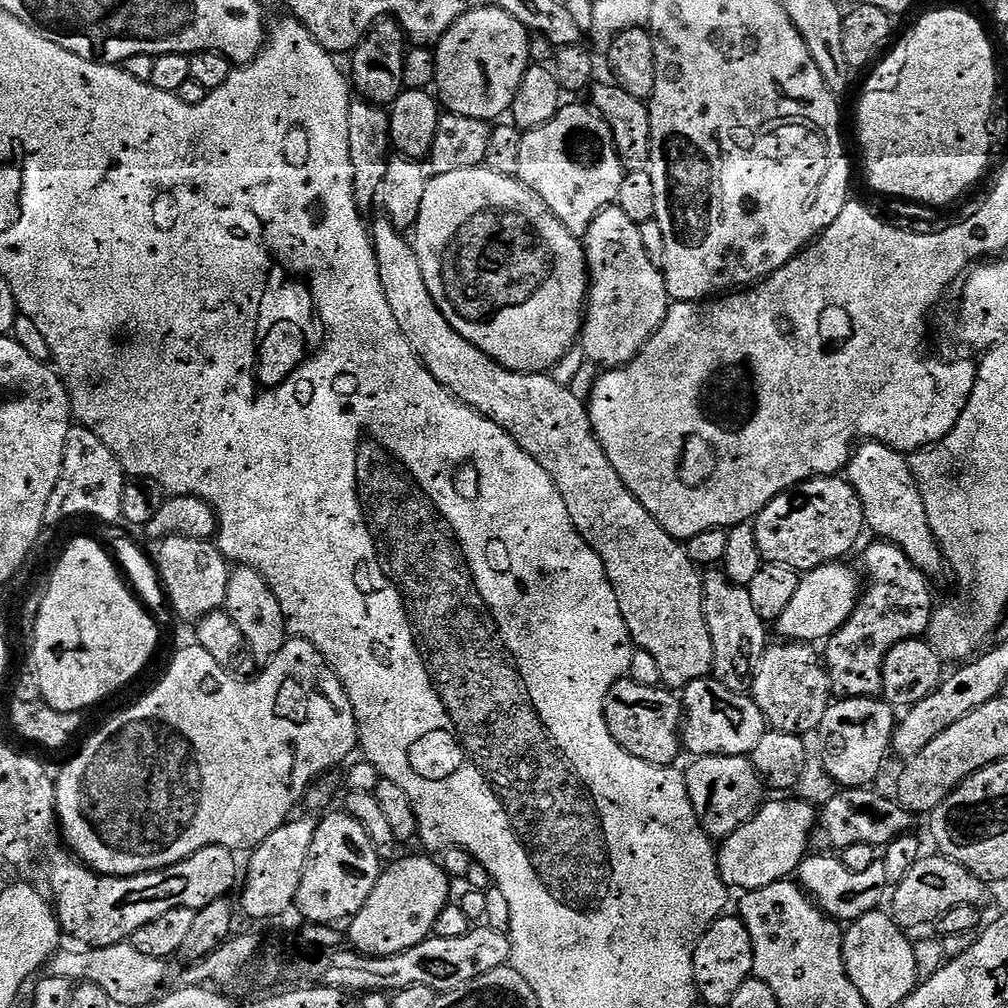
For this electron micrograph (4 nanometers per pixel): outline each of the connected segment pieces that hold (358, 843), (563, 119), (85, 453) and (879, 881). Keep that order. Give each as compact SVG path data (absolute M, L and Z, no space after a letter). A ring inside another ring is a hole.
M343 810L331 812L323 817L324 821L321 819L317 823L314 830L314 842L306 858L294 905L295 911L300 911L312 926L336 926L339 920L347 921L357 916L366 898L370 898L382 871L382 857L374 842L370 842L370 834L366 834L362 822Z
M561 107L553 120L538 128L527 129L520 137L520 149L518 150L518 179L520 183L526 185L535 196L542 198L542 202L546 202L548 209L577 238L583 237L599 212L616 204L624 173L620 154L616 151L612 127L607 124L603 116L597 114L591 107Z
M74 426L68 431L66 446L64 447L64 461L62 462L62 474L54 486L54 494L50 494L50 502L46 506L44 515L45 525L60 524L67 516L93 516L96 520L105 520L112 524L115 520L119 521L122 517L122 490L126 473L120 459L112 453L110 446L98 438L89 428Z
M809 854L804 857L798 869L798 880L801 885L819 903L825 912L837 922L855 922L867 912L875 912L885 903L886 893L890 885L882 874L879 863L870 866L870 870L851 872L846 870L843 859L832 856L815 856ZM884 891L885 896L884 896Z

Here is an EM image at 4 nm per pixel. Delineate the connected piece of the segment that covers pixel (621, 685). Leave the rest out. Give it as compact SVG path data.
M631 678L617 680L616 685L602 697L602 718L608 727L608 735L614 738L618 746L622 746L624 752L634 754L634 758L642 758L647 764L675 765L675 760L682 753L682 704L671 695L675 696L664 686L642 686Z

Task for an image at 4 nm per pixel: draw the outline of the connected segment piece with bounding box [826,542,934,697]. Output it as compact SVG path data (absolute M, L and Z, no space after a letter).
M875 542L864 552L864 568L867 585L862 599L848 623L827 641L826 667L830 673L832 687L841 697L881 695L882 666L886 654L898 642L914 640L927 633L934 604L929 577L906 558L906 554L895 544Z

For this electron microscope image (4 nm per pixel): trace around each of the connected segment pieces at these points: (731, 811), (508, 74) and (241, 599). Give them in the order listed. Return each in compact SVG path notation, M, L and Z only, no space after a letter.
M697 756L688 772L683 773L694 814L704 827L704 833L713 841L727 840L734 830L741 828L755 816L762 803L762 781L747 756Z
M474 8L454 21L434 48L434 84L440 87L438 96L443 107L445 104L454 116L499 121L499 116L511 109L518 86L529 70L529 37L524 24L501 8Z
M236 566L231 569L224 603L228 616L242 630L242 638L247 651L253 652L260 662L267 662L282 650L285 640L289 639L288 622L284 611L272 588L264 580L264 575L251 566Z

